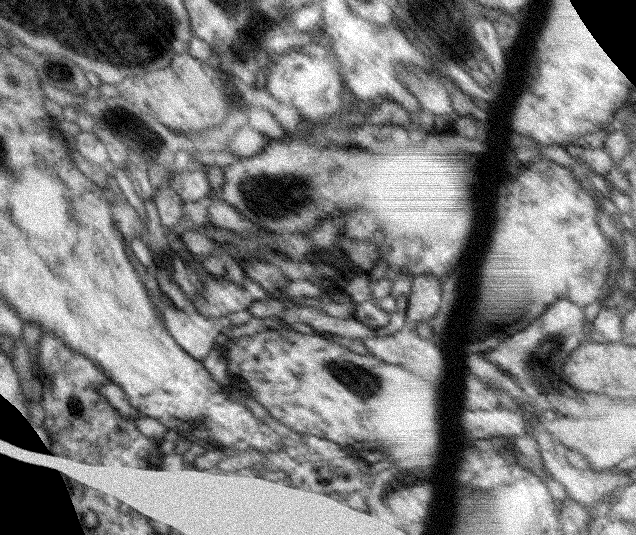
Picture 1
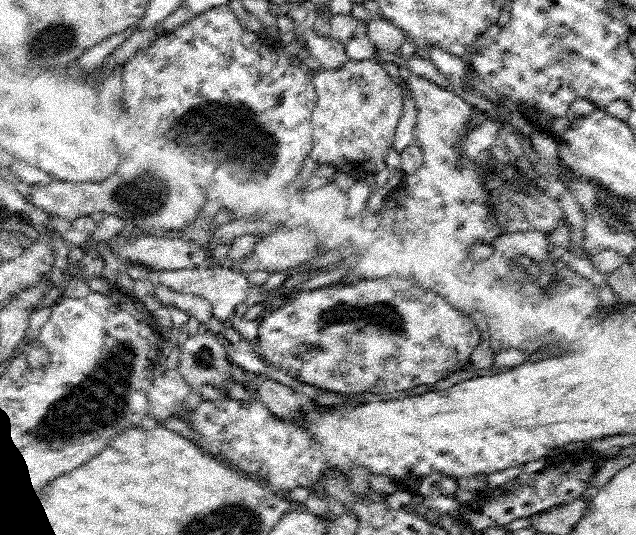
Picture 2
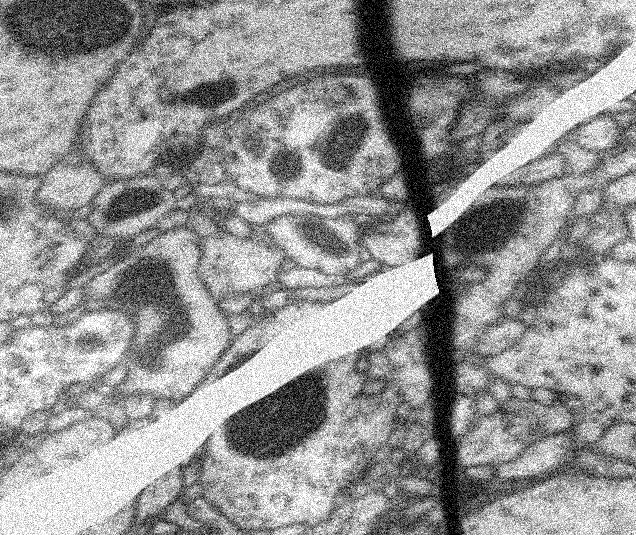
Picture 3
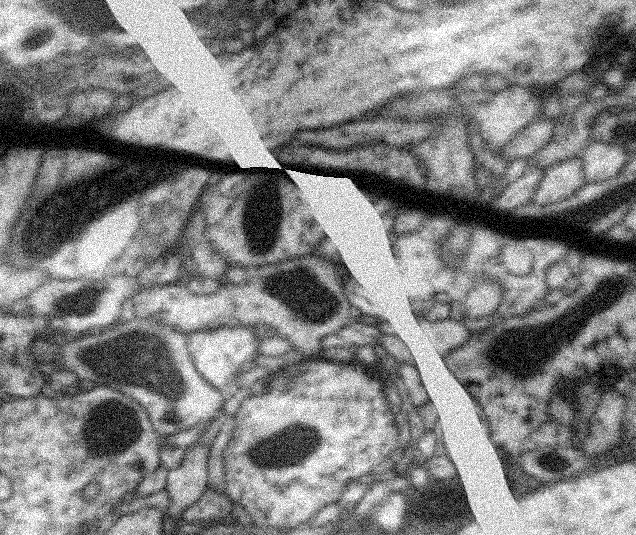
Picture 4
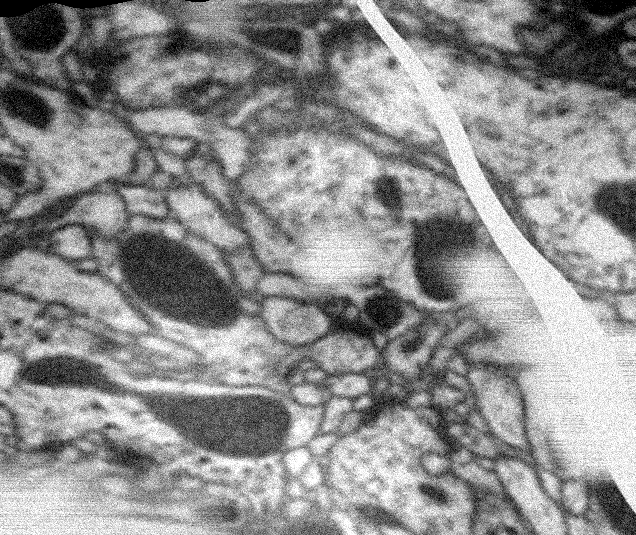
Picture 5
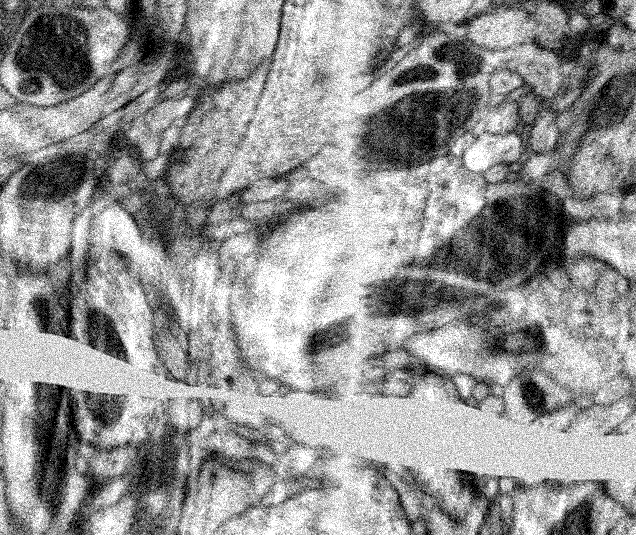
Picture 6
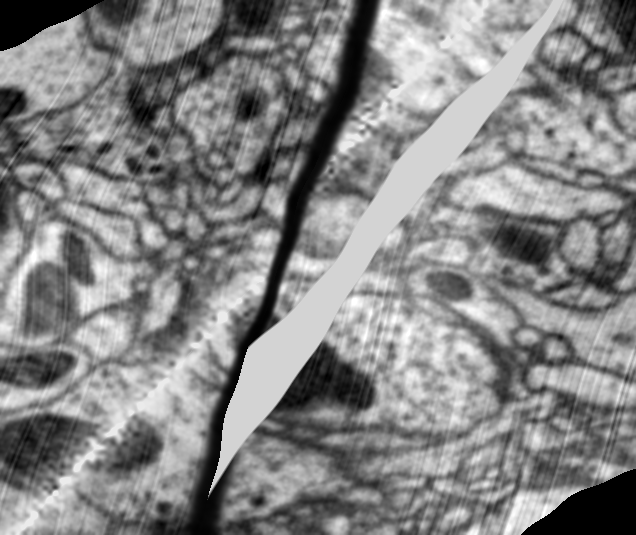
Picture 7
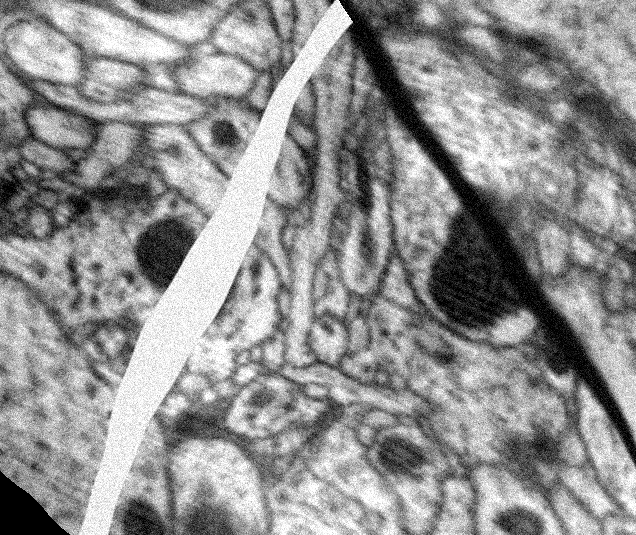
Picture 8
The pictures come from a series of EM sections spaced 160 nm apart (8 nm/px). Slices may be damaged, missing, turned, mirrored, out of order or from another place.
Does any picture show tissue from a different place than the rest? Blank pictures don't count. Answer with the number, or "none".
6

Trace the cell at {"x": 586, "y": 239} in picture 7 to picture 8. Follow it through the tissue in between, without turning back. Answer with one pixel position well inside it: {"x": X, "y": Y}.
{"x": 218, "y": 76}

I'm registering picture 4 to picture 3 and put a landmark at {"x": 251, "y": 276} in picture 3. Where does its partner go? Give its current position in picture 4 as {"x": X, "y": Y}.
{"x": 242, "y": 349}

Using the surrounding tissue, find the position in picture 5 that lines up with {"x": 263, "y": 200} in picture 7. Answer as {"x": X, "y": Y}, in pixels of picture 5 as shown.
{"x": 382, "y": 395}

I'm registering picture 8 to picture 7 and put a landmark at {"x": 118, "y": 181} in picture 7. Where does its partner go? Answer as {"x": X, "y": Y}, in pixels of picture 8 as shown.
{"x": 381, "y": 481}

